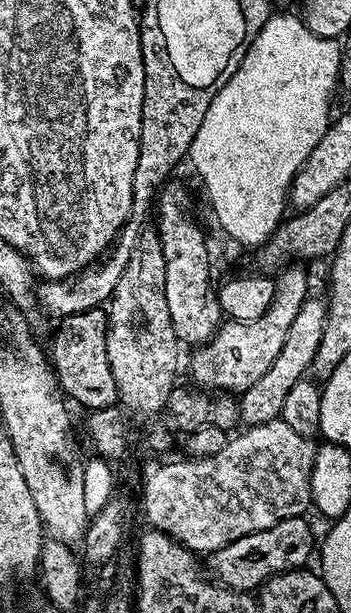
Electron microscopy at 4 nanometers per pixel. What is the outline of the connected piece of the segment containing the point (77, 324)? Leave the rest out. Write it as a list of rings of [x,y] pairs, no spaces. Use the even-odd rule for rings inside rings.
[[[97,307],[88,312],[74,313],[61,319],[55,326],[57,328],[52,336],[52,345],[47,346],[46,352],[50,357],[51,370],[61,393],[73,405],[81,404],[84,410],[113,407],[118,397],[114,376],[110,374],[110,362],[106,358],[101,309]]]

